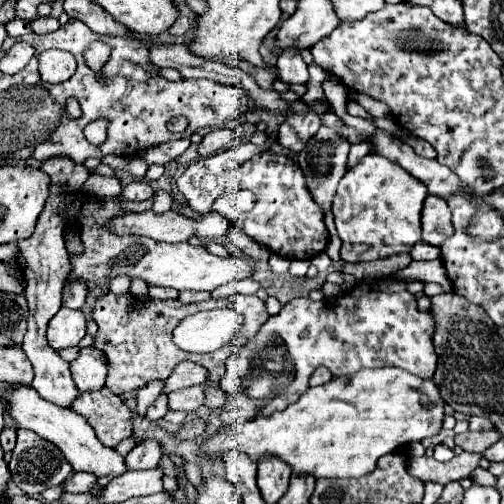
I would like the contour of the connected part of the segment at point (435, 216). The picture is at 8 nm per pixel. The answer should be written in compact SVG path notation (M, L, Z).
M427 196L421 214L421 228L423 240L431 246L441 246L445 238L453 234L451 226L451 210L445 200L437 196Z

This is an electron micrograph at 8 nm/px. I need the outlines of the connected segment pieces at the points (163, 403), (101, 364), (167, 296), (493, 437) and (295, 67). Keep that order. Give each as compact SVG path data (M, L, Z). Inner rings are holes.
M159 394L159 396L157 396L157 400L147 408L147 414L145 414L145 416L147 416L149 420L153 420L153 422L155 422L155 420L161 420L167 412L169 412L167 394Z
M95 346L81 348L79 356L69 364L69 368L79 392L99 390L105 384L107 358Z
M149 288L149 298L153 298L153 300L175 300L179 296L179 292L177 290L173 290L173 288Z
M481 430L481 432L463 432L463 434L457 434L455 436L455 444L461 446L463 450L467 452L485 452L491 444L495 444L497 440L501 438L501 432L499 430Z
M283 50L277 60L279 68L279 78L287 84L303 84L309 74L307 74L307 64L301 58L299 50Z

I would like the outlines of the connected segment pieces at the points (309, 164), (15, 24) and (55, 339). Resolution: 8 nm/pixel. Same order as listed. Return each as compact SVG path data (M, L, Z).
M321 126L319 132L307 142L305 150L301 150L299 158L297 158L297 164L299 168L303 170L305 174L305 182L307 182L307 188L313 196L313 200L321 206L323 214L327 214L331 210L331 202L335 198L335 190L337 190L337 184L339 180L343 178L343 174L347 172L345 164L347 164L347 154L349 154L349 142L335 130L331 128L325 128Z
M11 20L7 24L7 34L9 36L23 36L23 34L29 34L31 32L31 24L25 22L25 20Z
M61 308L47 328L47 340L53 350L79 346L81 338L87 334L87 318L81 310Z

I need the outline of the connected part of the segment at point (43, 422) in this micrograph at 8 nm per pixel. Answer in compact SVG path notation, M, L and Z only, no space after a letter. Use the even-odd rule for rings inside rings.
M21 386L13 392L9 392L7 394L7 404L9 404L9 414L15 418L15 422L21 428L33 430L41 438L45 438L45 440L53 442L55 446L59 446L61 452L65 454L67 462L73 466L73 470L91 472L97 478L101 478L101 476L117 478L119 474L125 474L129 470L125 466L125 458L115 448L103 446L101 440L97 438L97 434L93 432L93 428L89 426L89 422L81 414L73 412L71 408L53 406L51 402L41 398L31 386Z

